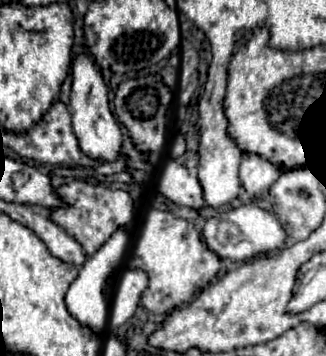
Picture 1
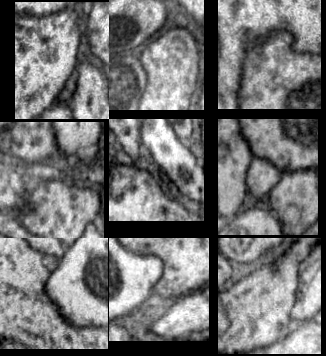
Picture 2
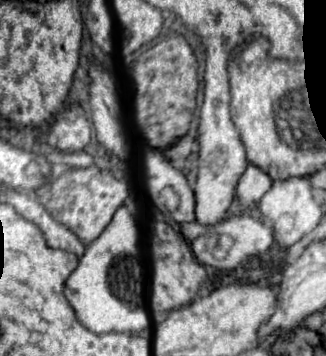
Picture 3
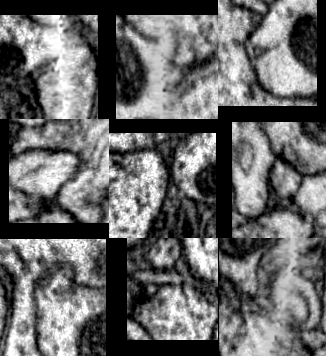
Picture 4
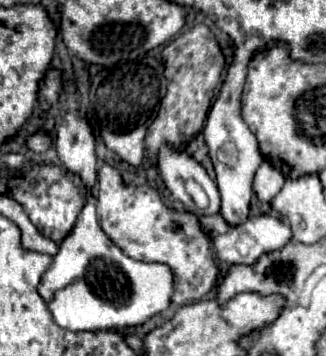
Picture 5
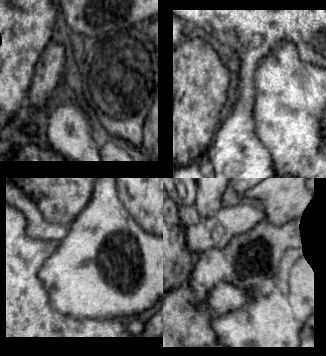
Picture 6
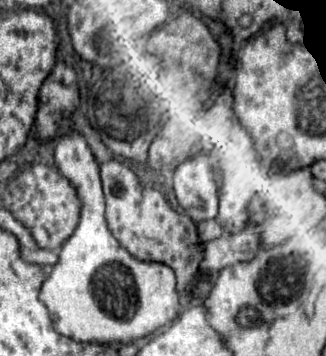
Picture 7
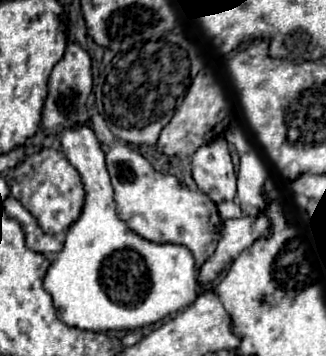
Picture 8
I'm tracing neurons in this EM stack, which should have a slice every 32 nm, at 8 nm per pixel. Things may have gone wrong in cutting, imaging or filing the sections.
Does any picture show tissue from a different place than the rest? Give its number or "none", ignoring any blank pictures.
none

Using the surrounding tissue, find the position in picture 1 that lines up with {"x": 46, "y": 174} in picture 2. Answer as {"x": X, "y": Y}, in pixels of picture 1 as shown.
{"x": 68, "y": 174}

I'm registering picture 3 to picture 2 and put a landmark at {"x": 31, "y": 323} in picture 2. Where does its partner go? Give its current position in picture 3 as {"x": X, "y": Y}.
{"x": 55, "y": 329}

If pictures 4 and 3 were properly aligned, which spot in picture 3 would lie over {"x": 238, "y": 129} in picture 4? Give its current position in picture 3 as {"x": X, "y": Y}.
{"x": 215, "y": 134}

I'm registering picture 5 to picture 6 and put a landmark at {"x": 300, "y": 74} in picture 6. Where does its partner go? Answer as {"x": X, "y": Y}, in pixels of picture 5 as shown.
{"x": 287, "y": 67}

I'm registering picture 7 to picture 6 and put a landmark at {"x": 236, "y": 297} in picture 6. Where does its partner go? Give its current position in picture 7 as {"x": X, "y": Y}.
{"x": 259, "y": 316}

